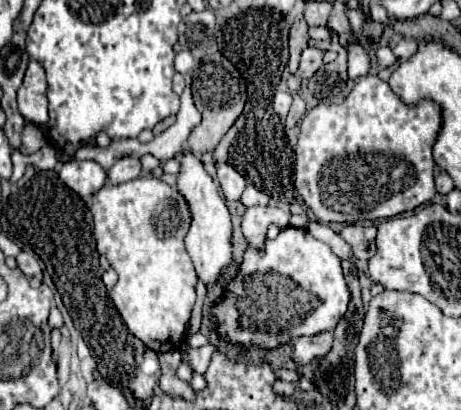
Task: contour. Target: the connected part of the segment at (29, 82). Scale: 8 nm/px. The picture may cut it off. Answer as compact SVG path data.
M29 61L23 85L17 91L17 103L19 103L19 113L27 121L35 125L45 125L49 121L45 69L37 61Z

